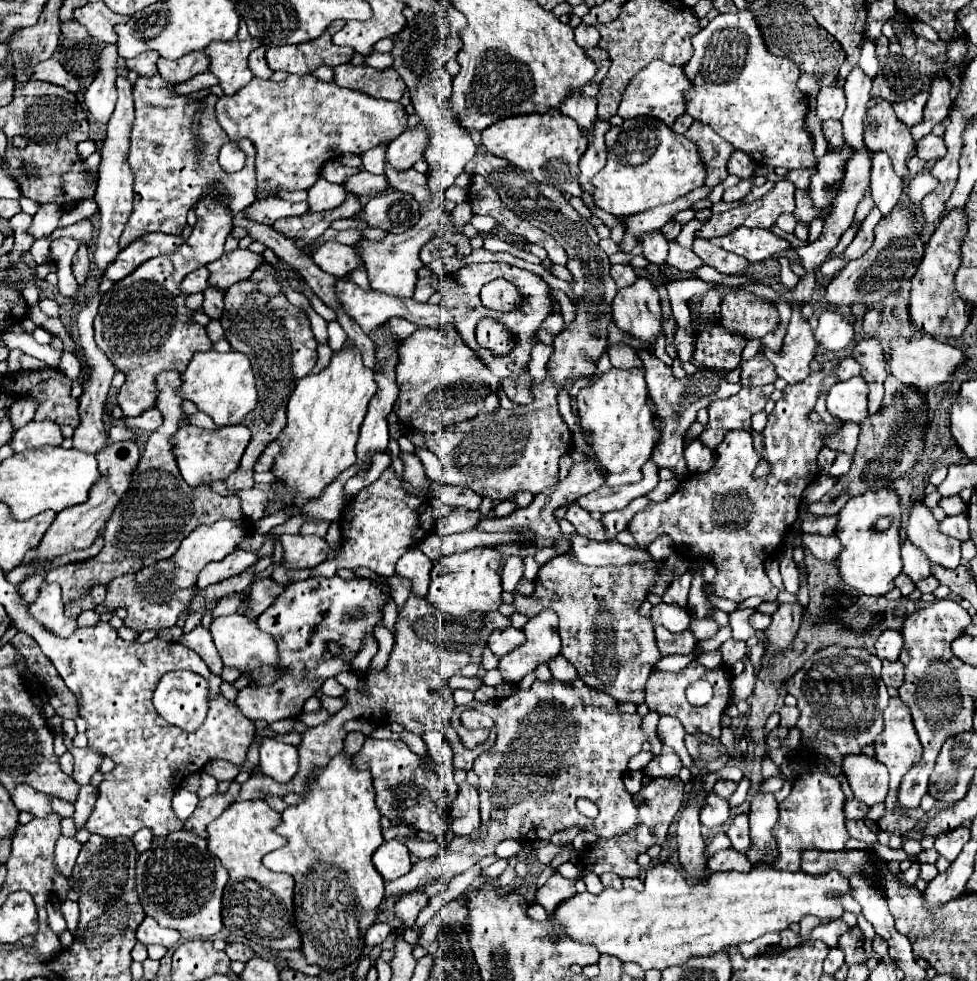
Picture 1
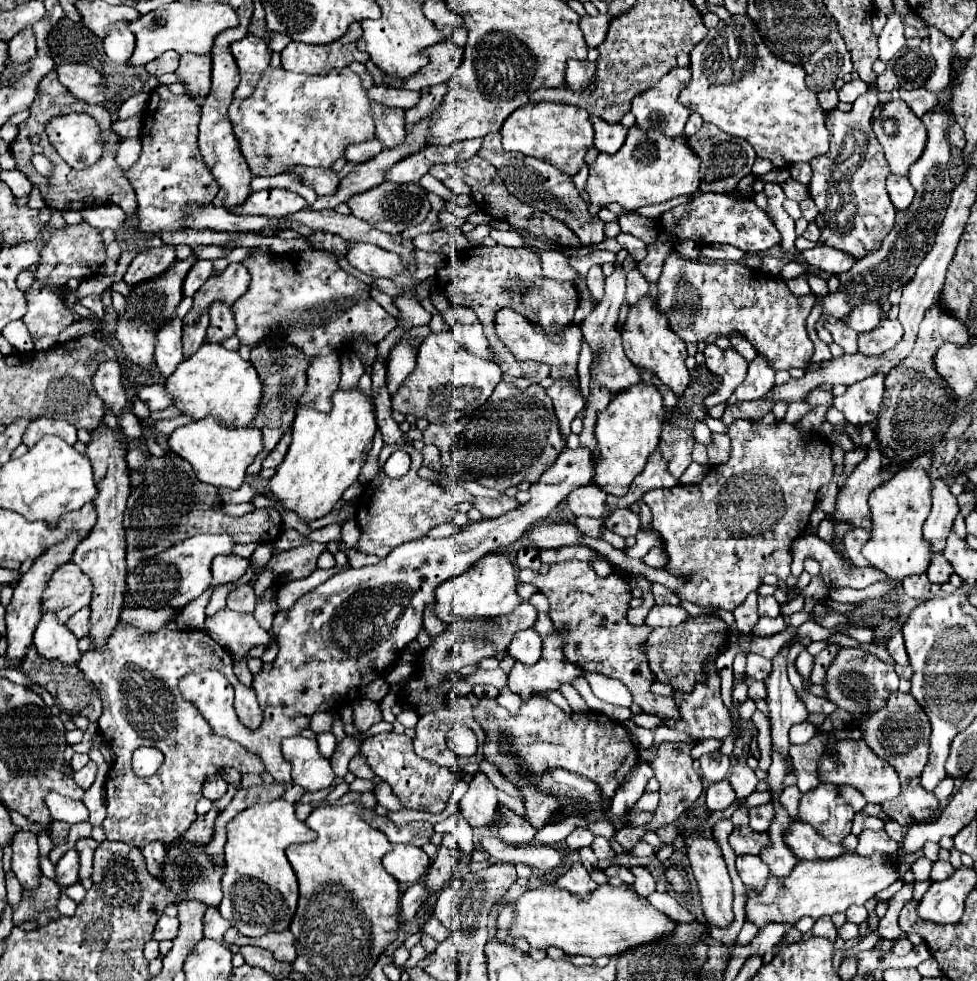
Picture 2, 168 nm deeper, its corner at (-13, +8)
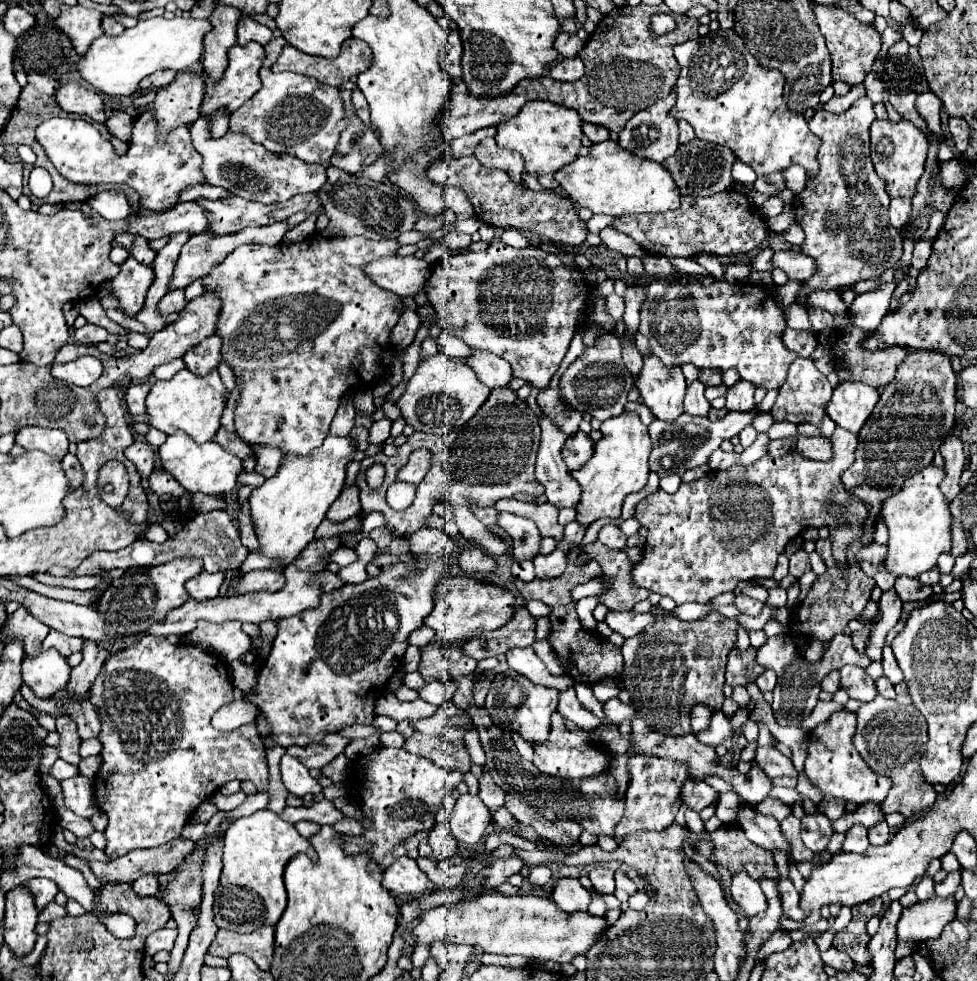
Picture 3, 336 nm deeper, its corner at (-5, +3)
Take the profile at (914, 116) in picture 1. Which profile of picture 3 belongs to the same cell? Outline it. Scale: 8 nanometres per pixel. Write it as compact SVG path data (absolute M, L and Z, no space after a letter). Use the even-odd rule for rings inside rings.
M909 94L909 96L893 96L891 98L891 104L893 108L909 122L913 122L919 130L925 128L925 120L919 116L919 112L915 110L915 96Z

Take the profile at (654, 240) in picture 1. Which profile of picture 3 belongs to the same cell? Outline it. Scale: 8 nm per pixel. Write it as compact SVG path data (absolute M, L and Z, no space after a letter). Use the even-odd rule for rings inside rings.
M681 276L674 281L672 278L666 279L659 278L649 284L647 298L641 306L641 326L635 334L635 346L641 352L641 356L655 354L659 360L663 360L663 364L667 364L667 368L681 368L685 364L693 364L699 370L735 368L743 380L757 384L765 390L775 390L783 386L783 380L787 378L787 368L797 358L797 354L787 350L781 342L781 334L787 328L785 316L765 288L759 288L755 284L729 284L727 281L718 280L709 286L701 286L697 280L693 280L693 284L687 284L693 278Z

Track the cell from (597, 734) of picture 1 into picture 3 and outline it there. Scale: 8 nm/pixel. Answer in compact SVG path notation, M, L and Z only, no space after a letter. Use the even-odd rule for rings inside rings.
M553 714L551 716L551 734L549 740L545 744L535 746L535 766L539 766L541 772L547 772L551 776L561 776L567 780L583 780L589 776L597 776L601 772L605 772L609 768L609 760L611 754L601 748L601 746L589 746L587 742L583 742L577 734L569 732L565 728L565 718L561 714ZM569 734L569 736L565 736Z

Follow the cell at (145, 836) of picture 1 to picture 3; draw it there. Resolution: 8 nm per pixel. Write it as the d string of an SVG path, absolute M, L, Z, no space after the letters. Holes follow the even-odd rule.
M145 874L139 880L133 882L133 892L139 894L141 898L153 896L157 892L157 874Z

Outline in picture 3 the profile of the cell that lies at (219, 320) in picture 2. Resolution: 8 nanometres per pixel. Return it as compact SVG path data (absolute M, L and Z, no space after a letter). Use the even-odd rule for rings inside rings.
M217 334L205 338L199 346L191 348L183 356L183 362L197 376L205 376L207 372L215 370L221 362L221 338Z

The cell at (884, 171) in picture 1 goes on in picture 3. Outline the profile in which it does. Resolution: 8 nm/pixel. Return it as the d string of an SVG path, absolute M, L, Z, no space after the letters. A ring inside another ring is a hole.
M893 198L889 206L889 218L891 226L903 232L903 228L909 224L911 218L911 198Z

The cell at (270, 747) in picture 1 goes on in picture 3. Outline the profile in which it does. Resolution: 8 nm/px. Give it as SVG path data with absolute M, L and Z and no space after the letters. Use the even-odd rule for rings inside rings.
M285 754L281 758L281 780L283 780L285 788L299 798L321 792L319 782L309 774L309 768L305 768L303 762L299 762L297 758L293 758L289 754Z

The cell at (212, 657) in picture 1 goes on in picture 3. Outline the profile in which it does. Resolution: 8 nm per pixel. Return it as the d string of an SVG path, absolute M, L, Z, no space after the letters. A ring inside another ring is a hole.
M329 434L309 456L283 458L279 474L267 478L263 486L251 492L249 508L259 548L241 564L240 575L251 570L281 570L301 554L301 550L315 538L315 530L323 522L325 512L341 494L345 486L345 470L353 452L355 446L351 446L349 436L335 438Z

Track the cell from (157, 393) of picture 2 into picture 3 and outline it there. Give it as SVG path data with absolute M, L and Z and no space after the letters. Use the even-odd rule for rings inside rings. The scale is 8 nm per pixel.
M131 384L127 394L125 394L125 402L127 402L127 410L129 414L145 414L145 398L147 398L149 386L147 384Z

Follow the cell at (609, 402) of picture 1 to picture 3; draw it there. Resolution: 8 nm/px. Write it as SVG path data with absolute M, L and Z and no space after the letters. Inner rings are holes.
M623 412L621 416L605 420L601 424L601 432L603 438L595 444L593 458L587 464L583 464L583 468L571 472L577 484L581 486L581 498L575 510L577 510L577 522L583 526L589 526L603 516L619 518L625 496L631 492L639 492L647 484L649 476L647 460L653 446L647 426L639 420L637 414Z

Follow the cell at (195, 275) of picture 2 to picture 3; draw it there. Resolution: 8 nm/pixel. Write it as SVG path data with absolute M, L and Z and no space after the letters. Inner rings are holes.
M175 290L163 296L163 300L159 300L159 312L163 314L171 314L171 312L181 312L185 308L185 296L183 290Z

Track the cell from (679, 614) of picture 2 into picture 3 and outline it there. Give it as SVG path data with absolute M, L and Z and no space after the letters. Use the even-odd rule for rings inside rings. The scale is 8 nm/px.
M609 612L605 618L605 624L621 634L623 638L631 638L637 636L641 632L641 628L645 628L647 624L653 624L655 618L651 614L639 614L639 612Z

